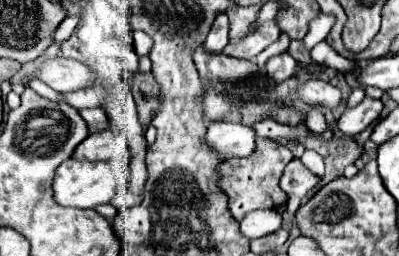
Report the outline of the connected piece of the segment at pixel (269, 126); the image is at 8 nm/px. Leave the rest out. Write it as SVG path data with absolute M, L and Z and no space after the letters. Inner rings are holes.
M274 120L256 122L256 124L252 124L252 128L256 128L258 136L266 136L266 138L272 138L272 140L278 140L278 138L288 138L290 140L290 134L292 134L290 126L282 126Z

